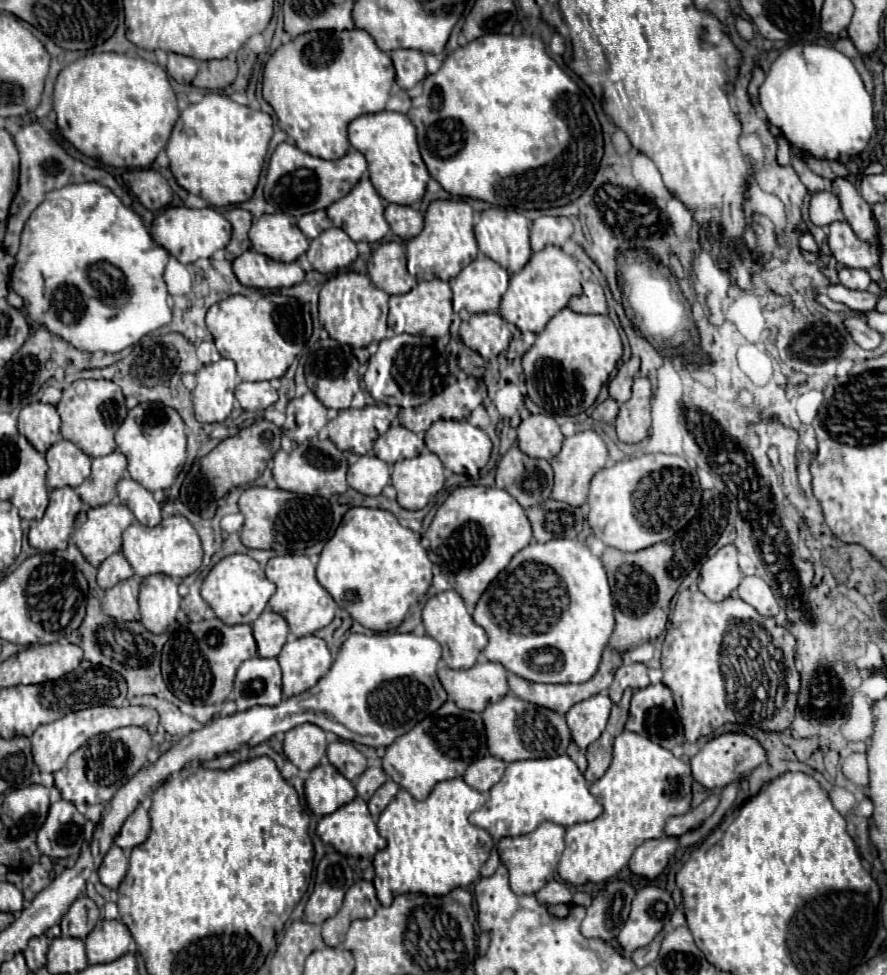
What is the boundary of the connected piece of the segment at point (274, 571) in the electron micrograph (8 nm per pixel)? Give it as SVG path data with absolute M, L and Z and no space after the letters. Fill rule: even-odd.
M317 541L315 545L307 547L303 553L296 553L296 555L287 553L273 557L273 559L269 559L269 563L265 567L269 581L273 581L277 585L275 595L269 599L269 607L287 619L289 629L293 631L295 637L311 635L317 629L329 625L335 615L335 609L337 609L337 603L319 585L316 577L316 566L324 544L325 541Z

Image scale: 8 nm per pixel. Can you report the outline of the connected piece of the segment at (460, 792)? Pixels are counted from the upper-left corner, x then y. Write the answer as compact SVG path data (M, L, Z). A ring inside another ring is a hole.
M461 777L437 783L431 795L423 801L413 799L405 789L399 789L377 821L379 835L387 839L387 847L375 855L377 899L389 907L395 895L425 893L447 895L457 887L469 887L479 879L481 865L489 859L495 847L491 835L469 823L469 815L485 803L485 797L471 789Z

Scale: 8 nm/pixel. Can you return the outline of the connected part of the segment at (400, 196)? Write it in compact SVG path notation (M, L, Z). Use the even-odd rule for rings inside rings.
M381 111L357 117L349 123L349 143L365 155L369 165L369 179L385 201L397 205L413 205L421 201L429 181L429 173L419 155L415 127L407 119L407 115Z

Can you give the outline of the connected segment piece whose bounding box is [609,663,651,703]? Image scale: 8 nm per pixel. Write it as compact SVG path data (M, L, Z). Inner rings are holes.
M633 663L633 665L623 665L617 673L615 673L615 681L613 685L609 687L609 697L613 703L619 703L623 691L627 687L633 687L633 689L641 689L641 687L647 687L651 681L649 681L649 675L647 675L647 667L643 663Z

